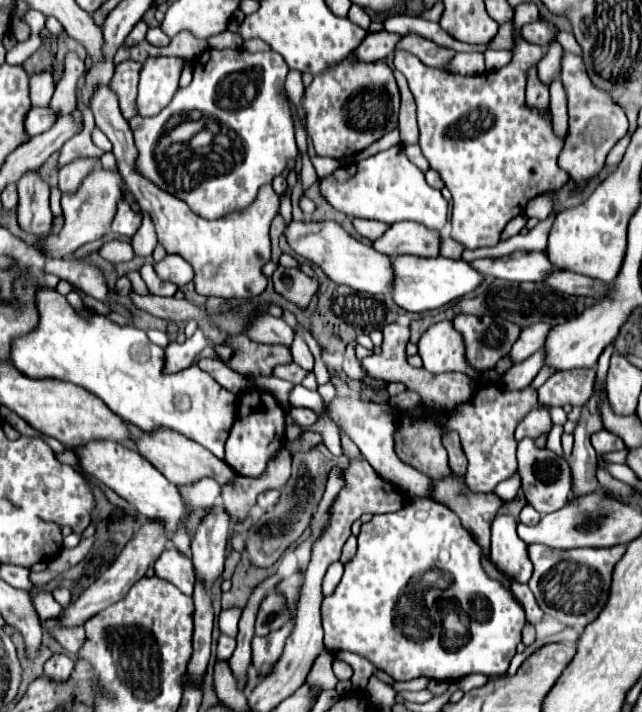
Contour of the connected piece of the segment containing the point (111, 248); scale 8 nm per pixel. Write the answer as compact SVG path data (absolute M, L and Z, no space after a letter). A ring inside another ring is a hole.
M117 240L105 244L105 246L99 250L99 254L101 254L105 260L113 262L113 264L129 262L129 260L135 258L135 252L133 252L131 244L127 244L127 242L117 242Z

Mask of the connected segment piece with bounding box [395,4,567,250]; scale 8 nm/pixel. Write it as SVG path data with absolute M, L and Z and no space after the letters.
M519 4L515 8L513 28L515 28L515 48L513 60L493 72L479 76L457 76L445 70L429 68L419 58L409 52L395 52L395 68L403 72L409 80L409 88L417 102L417 124L419 124L419 146L433 170L441 174L441 180L453 196L451 212L451 238L463 244L469 250L495 246L501 240L501 232L507 222L523 214L527 202L547 190L559 190L567 182L567 174L557 166L557 156L563 148L563 142L551 130L551 118L529 110L525 106L525 84L529 68L537 66L543 58L543 50L535 44L525 42L519 36L519 30L539 18L535 4Z

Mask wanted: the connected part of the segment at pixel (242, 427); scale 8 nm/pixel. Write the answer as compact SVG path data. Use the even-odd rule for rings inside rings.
M255 388L245 392L239 398L237 408L237 422L231 428L231 434L225 444L225 460L227 464L245 478L259 478L265 470L269 460L285 446L285 412L275 400L275 396Z

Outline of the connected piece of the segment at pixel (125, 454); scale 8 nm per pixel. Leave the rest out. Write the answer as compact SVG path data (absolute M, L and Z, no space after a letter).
M89 442L87 446L73 448L79 454L79 466L97 476L105 486L109 486L113 492L117 492L121 498L125 498L129 504L135 506L135 510L153 522L163 522L163 528L169 536L173 536L181 526L187 528L189 536L195 534L195 526L203 522L203 516L207 516L209 508L189 508L189 504L183 500L179 488L169 482L143 454L137 450L129 450L125 446L119 446L115 442Z

